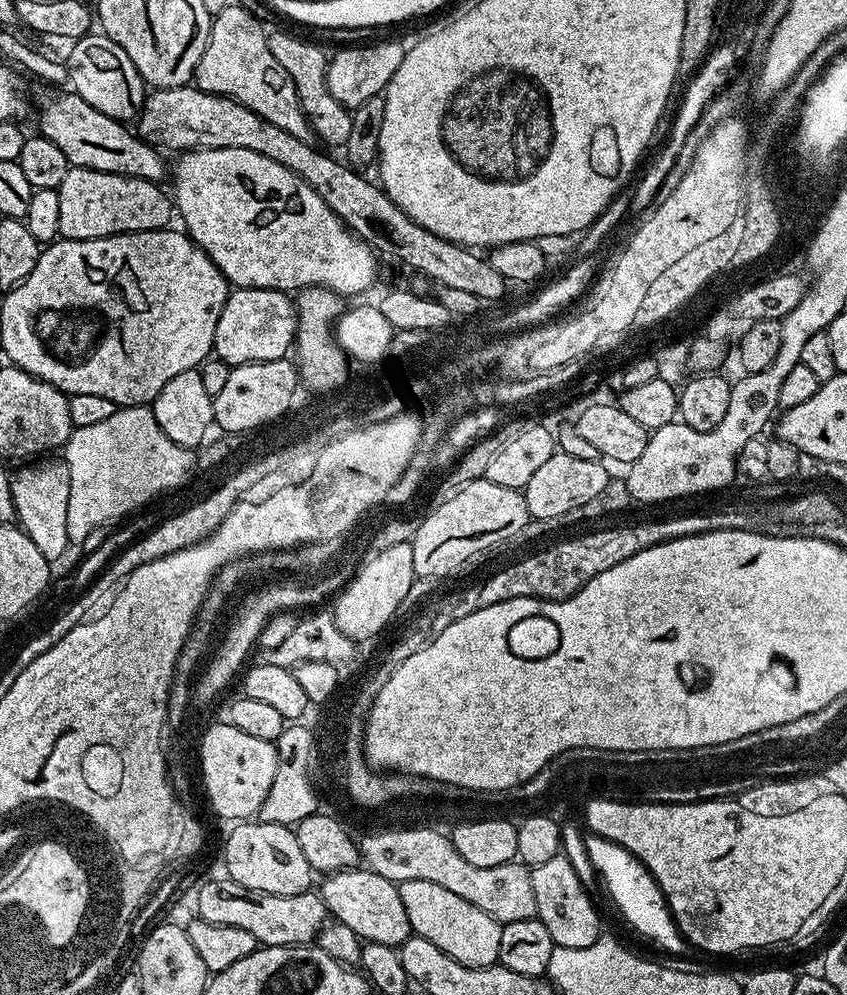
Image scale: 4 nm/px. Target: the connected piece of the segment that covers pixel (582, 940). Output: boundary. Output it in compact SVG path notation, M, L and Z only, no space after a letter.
M561 854L550 858L550 862L542 862L537 868L531 869L532 885L534 886L534 902L536 903L536 916L550 930L550 938L558 948L585 948L594 941L599 940L602 935L600 929L600 916L576 873L575 863L566 855Z

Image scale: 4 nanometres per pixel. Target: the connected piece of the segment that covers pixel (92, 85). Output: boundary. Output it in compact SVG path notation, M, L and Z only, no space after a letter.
M87 34L71 45L72 53L66 57L68 81L71 91L81 96L94 110L121 122L128 122L139 113L146 95L146 85L138 74L134 62L110 37Z

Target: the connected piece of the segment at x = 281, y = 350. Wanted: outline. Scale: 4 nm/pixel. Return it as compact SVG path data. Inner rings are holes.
M236 288L229 291L226 306L218 314L218 330L214 330L215 359L233 366L238 364L257 364L285 359L293 351L296 342L296 305L293 297L273 288Z

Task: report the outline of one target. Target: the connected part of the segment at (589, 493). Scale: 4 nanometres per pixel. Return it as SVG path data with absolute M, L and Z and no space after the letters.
M557 450L522 490L529 517L536 522L547 522L546 520L556 520L559 516L568 516L571 512L579 513L586 502L598 498L606 490L610 474L603 466L605 467L600 460L587 461Z

